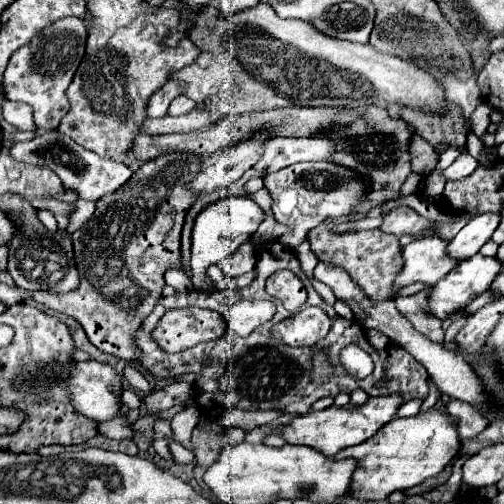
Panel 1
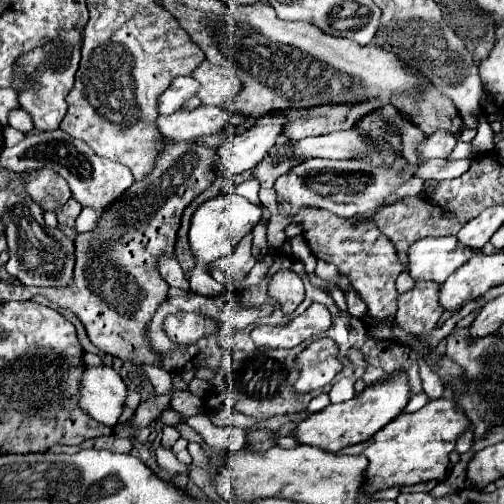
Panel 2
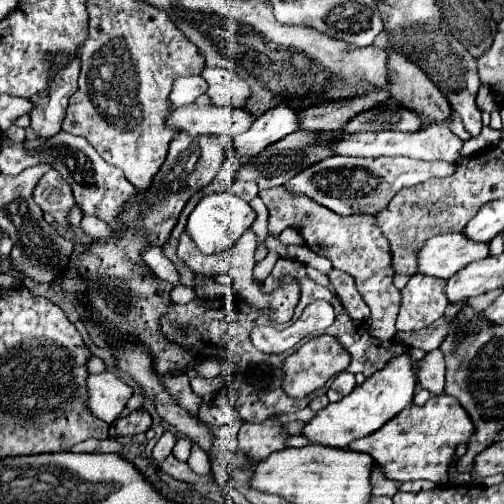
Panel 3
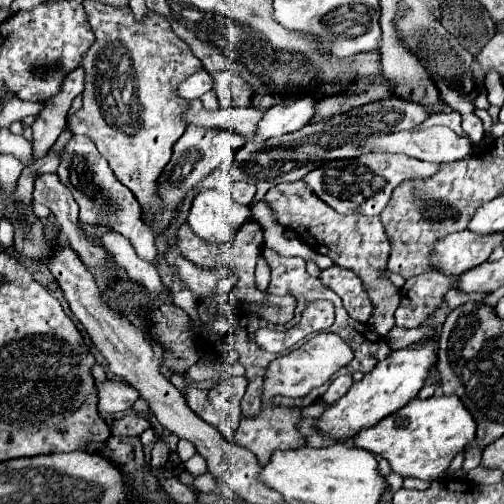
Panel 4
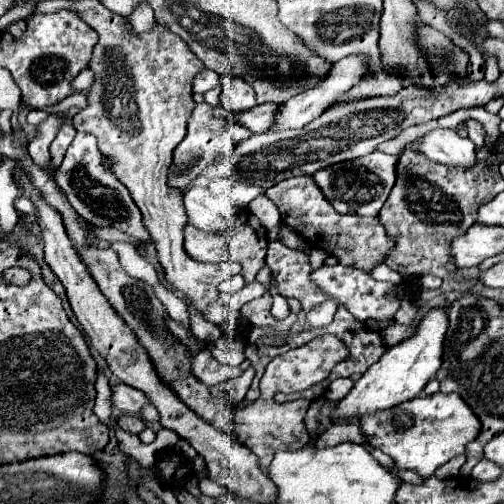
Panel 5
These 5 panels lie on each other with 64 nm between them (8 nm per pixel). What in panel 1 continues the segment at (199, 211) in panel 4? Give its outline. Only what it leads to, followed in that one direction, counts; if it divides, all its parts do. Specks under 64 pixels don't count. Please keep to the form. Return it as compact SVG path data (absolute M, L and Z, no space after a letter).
M230 196L230 198L218 200L210 204L208 208L204 208L198 214L194 232L192 232L192 282L194 286L200 290L212 290L212 282L204 274L206 268L234 254L240 248L240 244L246 242L258 230L262 220L264 220L264 210L246 196L244 198Z

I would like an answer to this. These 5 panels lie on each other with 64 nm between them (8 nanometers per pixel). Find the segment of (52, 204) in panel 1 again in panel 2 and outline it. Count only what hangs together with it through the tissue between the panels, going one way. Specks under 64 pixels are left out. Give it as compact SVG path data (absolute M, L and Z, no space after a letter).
M71 198L64 206L56 211L59 227L74 227L82 206L74 198Z

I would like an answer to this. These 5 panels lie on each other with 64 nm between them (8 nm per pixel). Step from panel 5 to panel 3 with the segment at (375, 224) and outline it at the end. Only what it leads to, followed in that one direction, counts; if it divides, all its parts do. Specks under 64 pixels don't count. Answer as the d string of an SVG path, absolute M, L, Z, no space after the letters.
M282 186L262 190L260 198L270 210L268 234L280 236L284 228L296 228L312 252L326 256L334 264L336 270L348 272L354 278L358 292L362 294L364 302L368 304L372 312L368 320L370 334L382 340L392 340L396 334L394 322L400 308L400 290L392 284L392 278L396 272L392 272L390 242L384 238L384 234L376 226L374 216L354 214L342 218L342 216L336 216L332 210L322 208L314 200L308 200L306 196L298 198L298 196L292 196L290 192L284 192Z

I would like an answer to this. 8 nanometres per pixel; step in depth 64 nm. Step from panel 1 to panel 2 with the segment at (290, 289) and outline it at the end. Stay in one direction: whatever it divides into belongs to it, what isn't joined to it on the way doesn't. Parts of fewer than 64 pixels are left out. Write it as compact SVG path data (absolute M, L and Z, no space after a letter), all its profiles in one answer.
M280 270L270 278L268 294L280 304L284 314L292 314L305 298L304 284L292 270Z

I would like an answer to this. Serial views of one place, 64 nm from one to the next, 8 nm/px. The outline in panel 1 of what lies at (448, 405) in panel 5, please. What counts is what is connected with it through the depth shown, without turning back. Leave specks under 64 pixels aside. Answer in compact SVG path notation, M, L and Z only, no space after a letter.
M436 408L426 414L416 414L412 418L396 418L376 436L368 438L358 446L340 450L334 460L354 458L356 470L352 474L348 496L358 500L386 500L396 490L408 490L426 478L432 478L444 470L444 466L456 456L460 446L458 438L458 420Z

